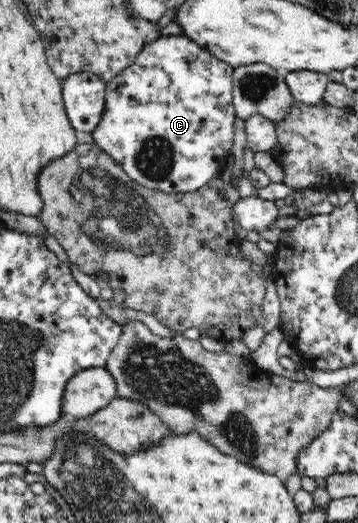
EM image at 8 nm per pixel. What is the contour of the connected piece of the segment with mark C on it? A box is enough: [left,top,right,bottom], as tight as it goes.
[91,35,234,193]

